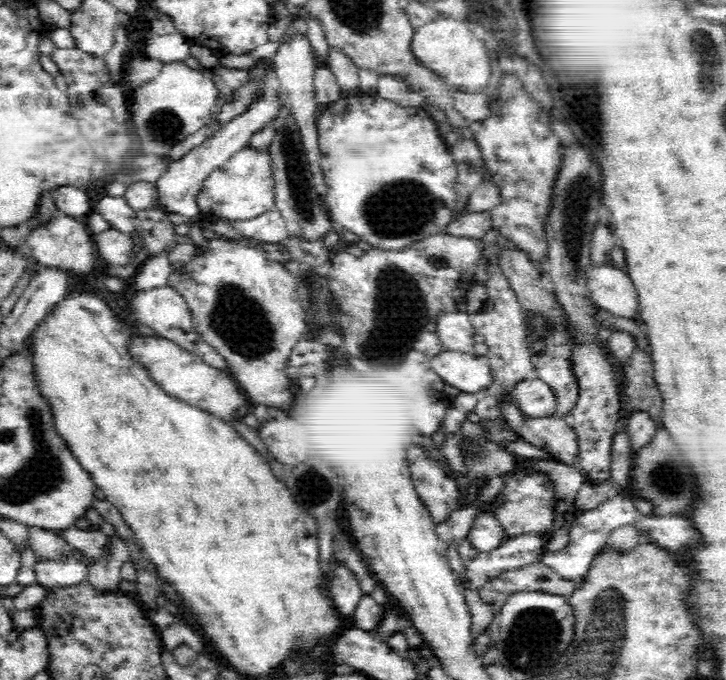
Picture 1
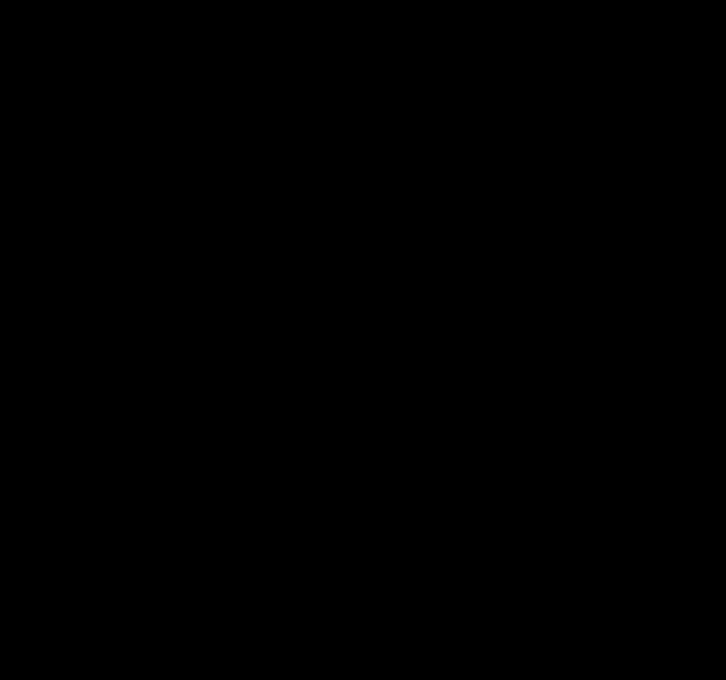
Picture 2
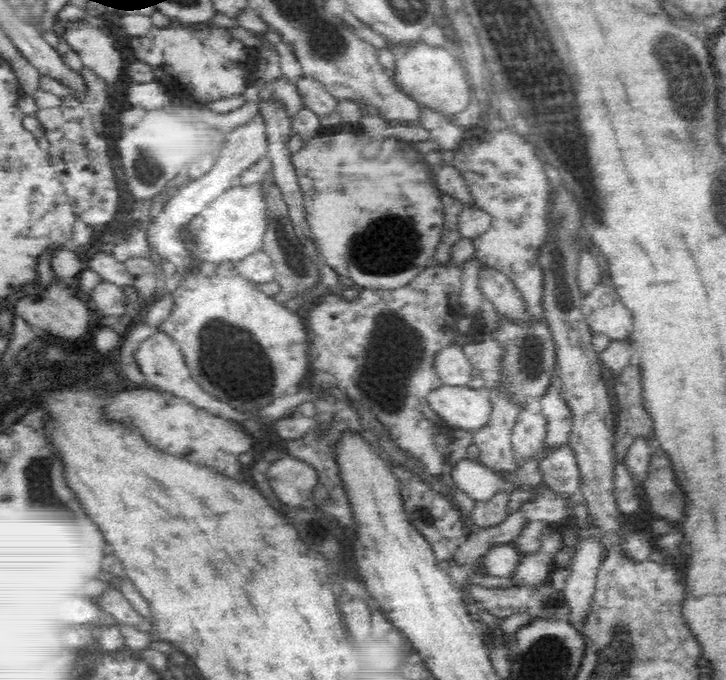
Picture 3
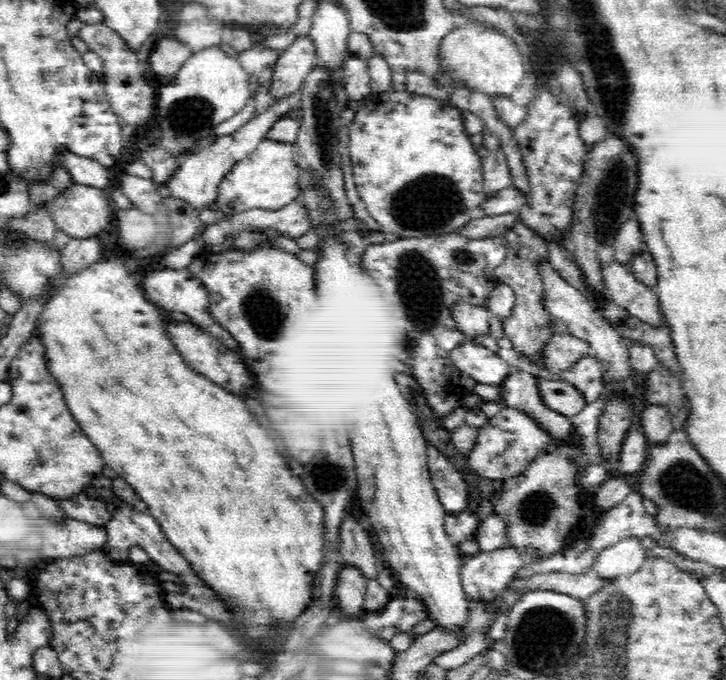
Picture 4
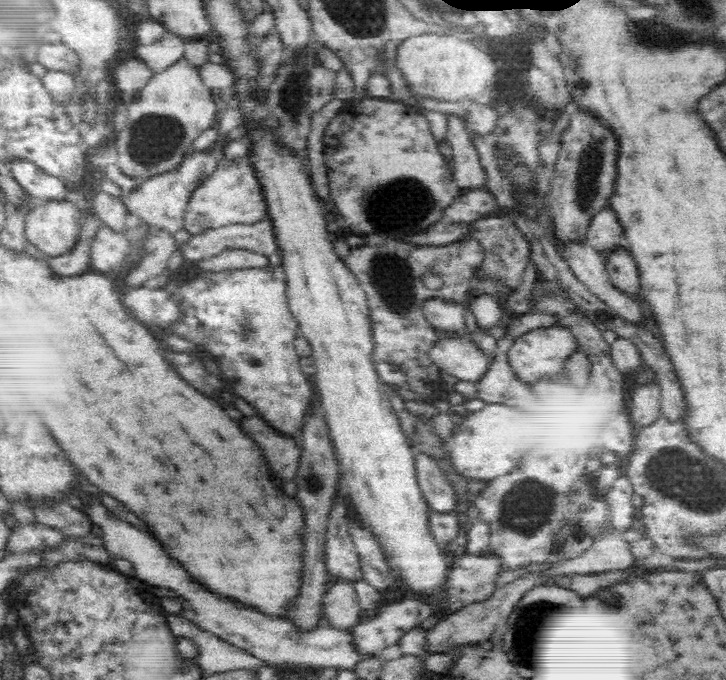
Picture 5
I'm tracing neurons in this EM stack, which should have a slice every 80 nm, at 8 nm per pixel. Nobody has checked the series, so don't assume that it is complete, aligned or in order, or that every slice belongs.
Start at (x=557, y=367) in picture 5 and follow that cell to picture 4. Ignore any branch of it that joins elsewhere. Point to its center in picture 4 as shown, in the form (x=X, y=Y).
(x=563, y=352)

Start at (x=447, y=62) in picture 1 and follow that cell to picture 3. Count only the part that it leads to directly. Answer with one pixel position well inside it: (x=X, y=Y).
(x=429, y=75)

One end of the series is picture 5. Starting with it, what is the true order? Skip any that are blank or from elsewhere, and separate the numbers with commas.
5, 4, 1, 3

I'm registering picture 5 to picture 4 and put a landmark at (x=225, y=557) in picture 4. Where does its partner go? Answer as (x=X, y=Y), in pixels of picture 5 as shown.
(x=216, y=572)

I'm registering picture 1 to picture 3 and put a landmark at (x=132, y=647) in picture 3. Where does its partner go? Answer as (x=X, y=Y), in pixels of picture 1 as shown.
(x=119, y=595)

